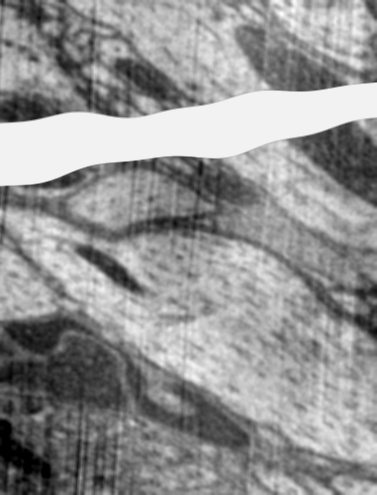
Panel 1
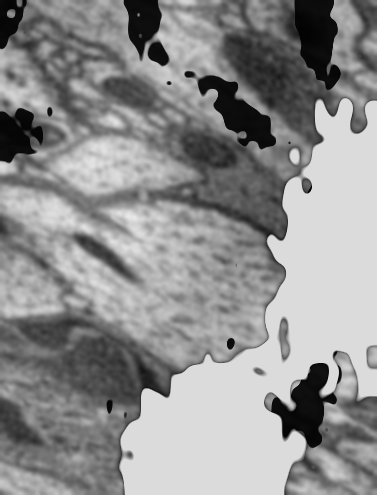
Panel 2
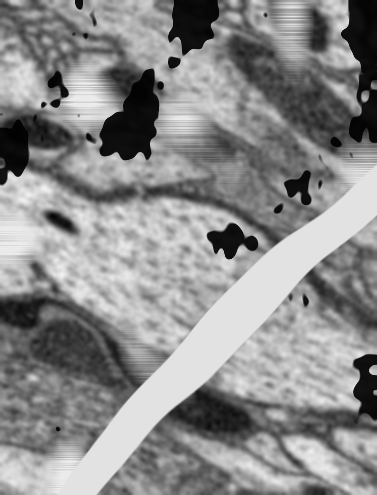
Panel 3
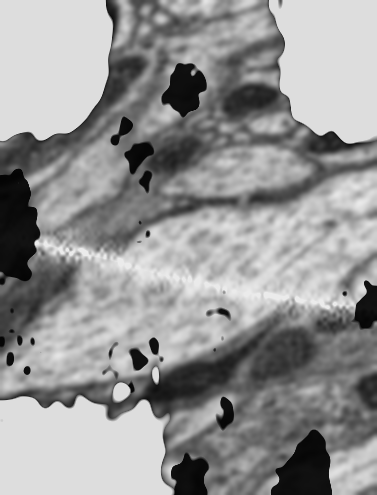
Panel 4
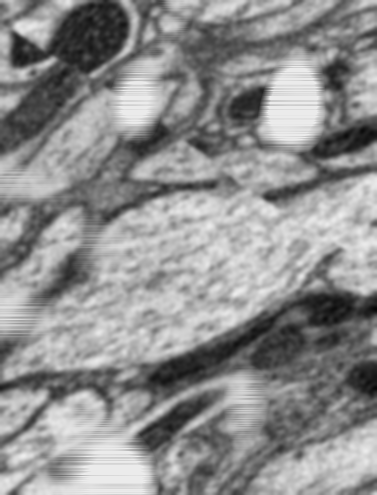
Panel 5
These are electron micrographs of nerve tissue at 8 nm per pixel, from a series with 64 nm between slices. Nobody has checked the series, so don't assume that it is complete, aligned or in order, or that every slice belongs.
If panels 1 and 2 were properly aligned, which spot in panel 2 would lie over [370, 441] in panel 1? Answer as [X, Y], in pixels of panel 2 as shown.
[345, 387]

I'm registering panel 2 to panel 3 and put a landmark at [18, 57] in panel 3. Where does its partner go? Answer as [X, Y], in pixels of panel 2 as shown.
[15, 57]

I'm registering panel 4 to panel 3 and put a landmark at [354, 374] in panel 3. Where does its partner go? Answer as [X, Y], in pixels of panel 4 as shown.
[21, 361]

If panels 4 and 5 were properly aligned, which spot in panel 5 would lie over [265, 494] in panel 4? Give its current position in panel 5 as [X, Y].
[261, 486]

